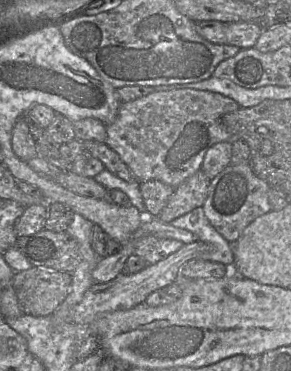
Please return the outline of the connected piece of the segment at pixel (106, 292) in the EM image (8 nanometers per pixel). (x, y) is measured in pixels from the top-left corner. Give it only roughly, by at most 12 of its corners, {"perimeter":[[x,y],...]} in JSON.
{"perimeter":[[201,241],[138,272],[94,282],[72,308],[71,322],[131,309],[171,285],[183,263],[208,253]]}

